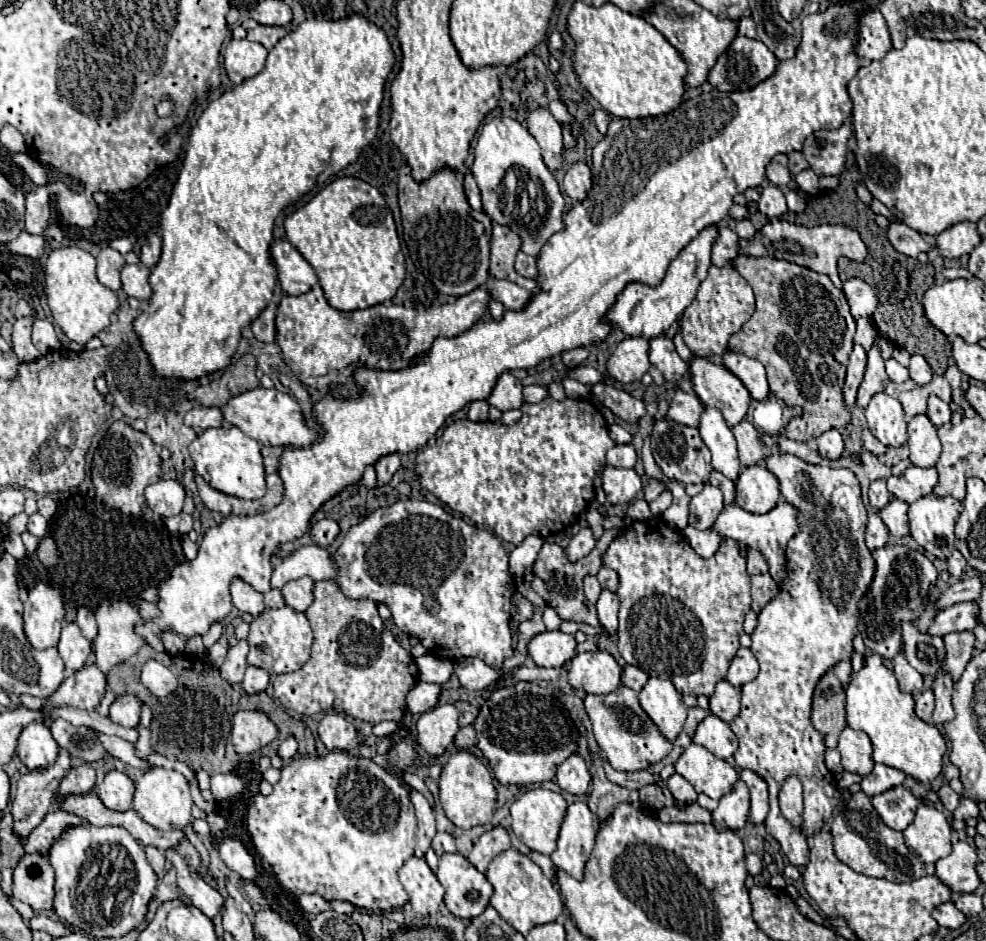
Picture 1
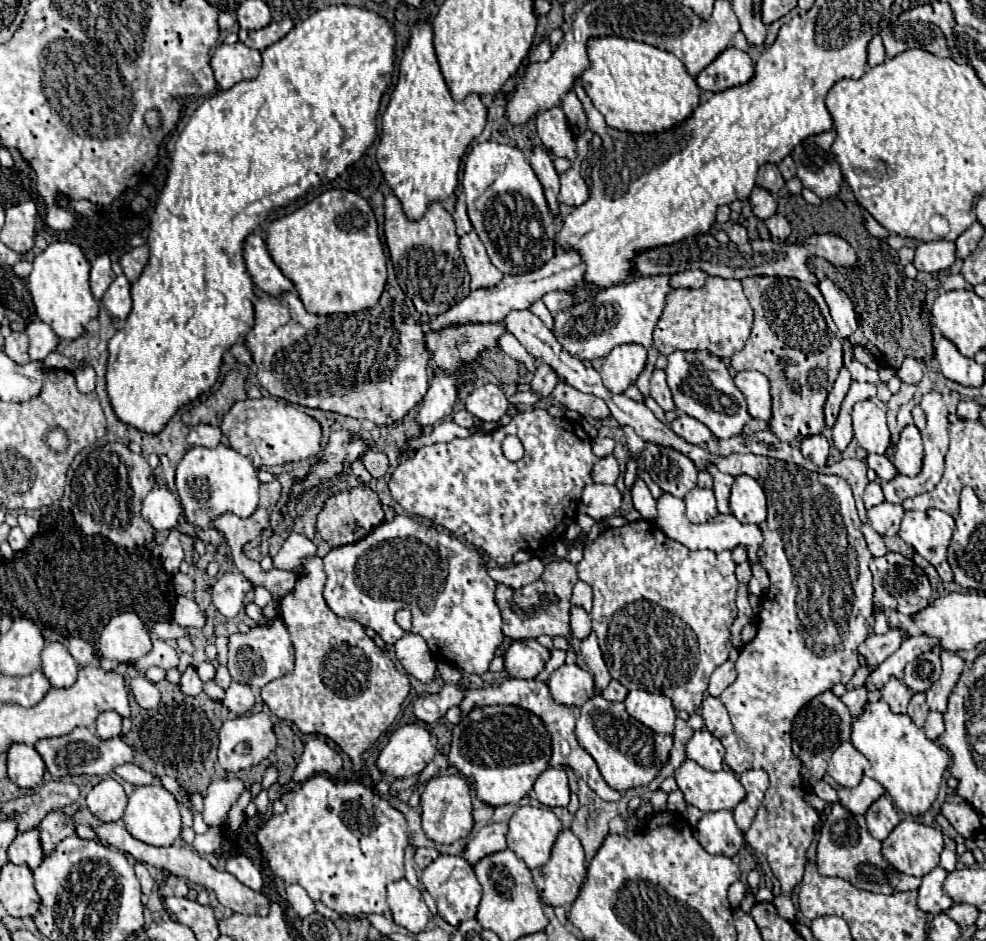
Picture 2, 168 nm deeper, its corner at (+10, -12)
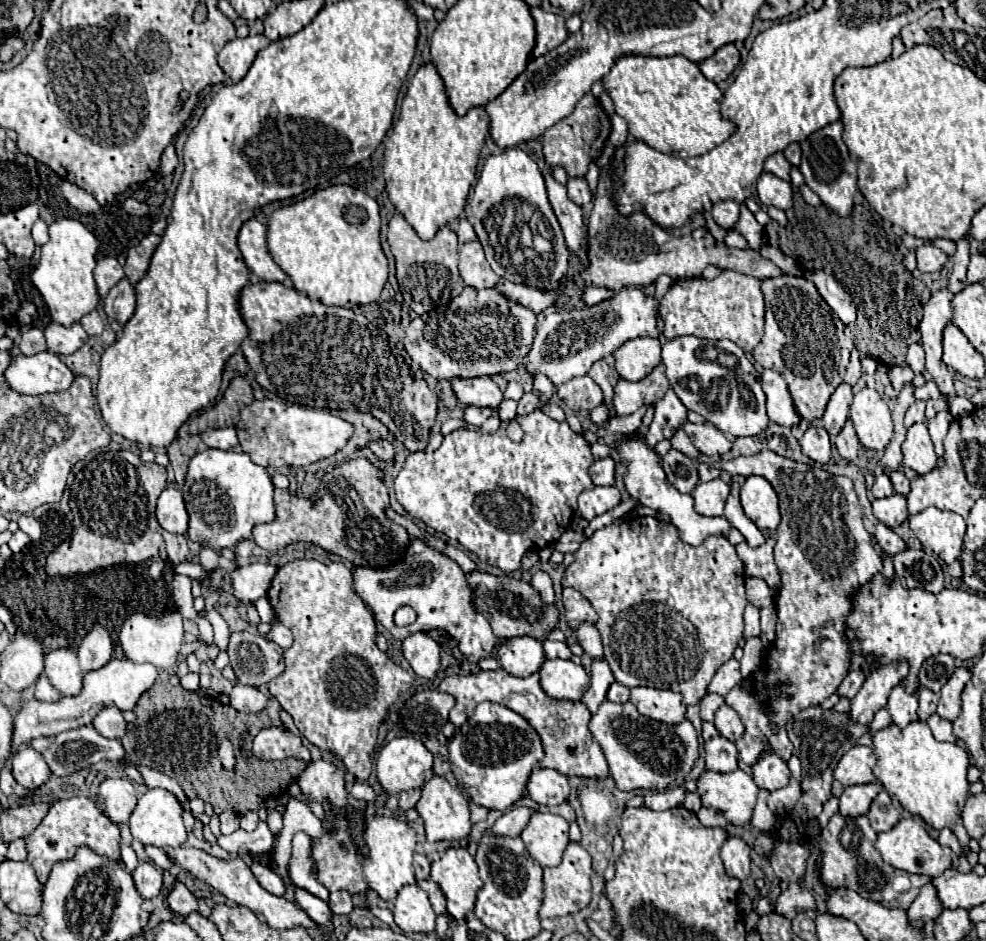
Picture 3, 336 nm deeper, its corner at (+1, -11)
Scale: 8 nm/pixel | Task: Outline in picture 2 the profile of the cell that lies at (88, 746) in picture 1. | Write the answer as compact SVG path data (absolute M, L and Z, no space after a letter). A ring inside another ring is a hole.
M76 728L70 734L60 736L60 738L44 738L36 744L36 750L44 758L46 768L54 780L60 780L64 776L76 776L76 774L104 776L104 774L110 774L112 768L116 766L134 762L134 750L122 738L100 740L88 728Z

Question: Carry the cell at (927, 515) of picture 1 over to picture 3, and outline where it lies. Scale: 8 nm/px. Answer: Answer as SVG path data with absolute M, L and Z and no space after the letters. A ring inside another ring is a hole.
M929 507L917 515L911 515L909 525L921 545L931 549L945 563L959 559L965 535L965 521L961 515Z

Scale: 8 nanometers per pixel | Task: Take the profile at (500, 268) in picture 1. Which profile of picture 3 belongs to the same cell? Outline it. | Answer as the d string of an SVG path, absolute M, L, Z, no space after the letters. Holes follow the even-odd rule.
M479 241L465 243L459 249L459 275L465 285L471 285L475 289L493 287L499 281L483 255L483 247Z

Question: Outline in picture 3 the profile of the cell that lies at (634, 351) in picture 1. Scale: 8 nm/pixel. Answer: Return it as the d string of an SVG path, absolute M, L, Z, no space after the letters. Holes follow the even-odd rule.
M651 337L629 339L613 355L619 377L627 381L639 381L661 363L661 345L659 339Z

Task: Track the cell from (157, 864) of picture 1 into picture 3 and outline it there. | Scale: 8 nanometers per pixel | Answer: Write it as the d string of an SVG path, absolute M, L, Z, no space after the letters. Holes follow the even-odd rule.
M139 863L139 867L131 873L135 887L143 899L157 897L163 887L163 875L151 863Z

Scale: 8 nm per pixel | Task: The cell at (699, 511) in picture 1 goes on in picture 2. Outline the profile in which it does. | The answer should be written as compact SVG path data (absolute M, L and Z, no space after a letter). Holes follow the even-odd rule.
M694 488L688 492L684 502L686 502L686 518L694 524L704 524L718 514L716 498L712 490Z

